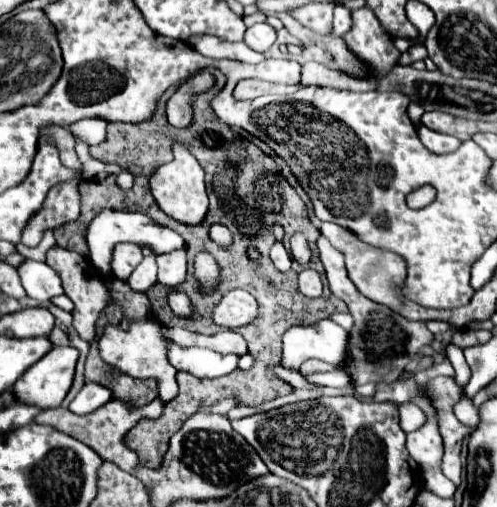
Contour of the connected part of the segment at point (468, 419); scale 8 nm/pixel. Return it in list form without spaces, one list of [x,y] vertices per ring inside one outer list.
[[[462,394],[462,400],[454,406],[454,414],[464,426],[474,428],[478,424],[478,408],[472,404],[470,398],[466,398],[466,394]]]

